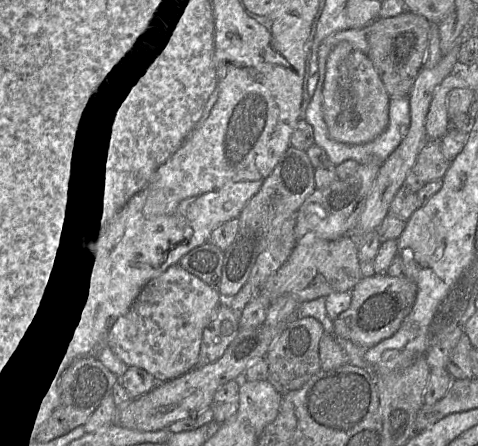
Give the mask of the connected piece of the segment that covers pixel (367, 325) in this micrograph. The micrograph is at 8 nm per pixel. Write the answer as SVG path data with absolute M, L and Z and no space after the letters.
M379 273L363 277L351 290L351 303L347 310L334 320L336 338L350 340L364 348L370 348L392 336L410 313L417 295L417 285L405 276L392 277Z

